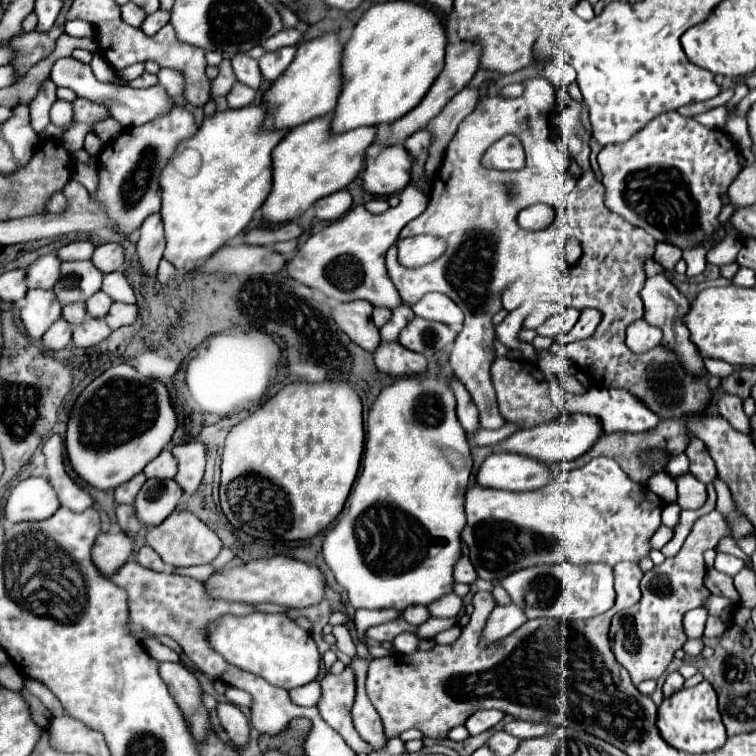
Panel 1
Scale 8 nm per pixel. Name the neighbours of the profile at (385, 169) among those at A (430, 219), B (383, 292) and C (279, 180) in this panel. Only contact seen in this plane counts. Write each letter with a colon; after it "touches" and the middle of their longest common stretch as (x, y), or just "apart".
A: apart
B: touches (404, 188)
C: touches (363, 164)

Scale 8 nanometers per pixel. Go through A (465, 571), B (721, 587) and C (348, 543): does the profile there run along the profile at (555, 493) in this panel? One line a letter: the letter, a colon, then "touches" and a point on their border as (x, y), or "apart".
A: touches (473, 566)
B: apart
C: touches (465, 513)

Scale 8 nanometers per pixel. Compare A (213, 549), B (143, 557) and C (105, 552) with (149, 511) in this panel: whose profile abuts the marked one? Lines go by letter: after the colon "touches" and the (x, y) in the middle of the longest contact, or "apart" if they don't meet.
A: touches (163, 520)
B: apart
C: apart

